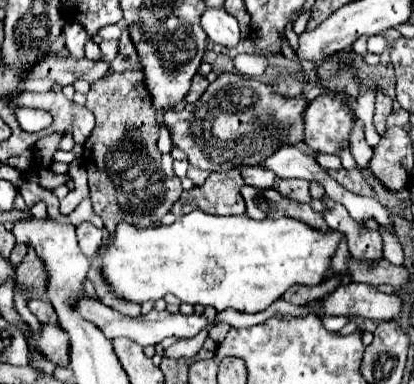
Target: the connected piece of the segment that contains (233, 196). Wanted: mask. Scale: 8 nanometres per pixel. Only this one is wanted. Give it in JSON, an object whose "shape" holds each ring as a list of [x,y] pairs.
{"shape":[[[239,169],[225,171],[225,173],[211,173],[201,187],[193,187],[185,191],[173,205],[173,215],[187,215],[195,209],[211,215],[243,215],[245,201],[239,193],[243,187],[243,179]]]}

